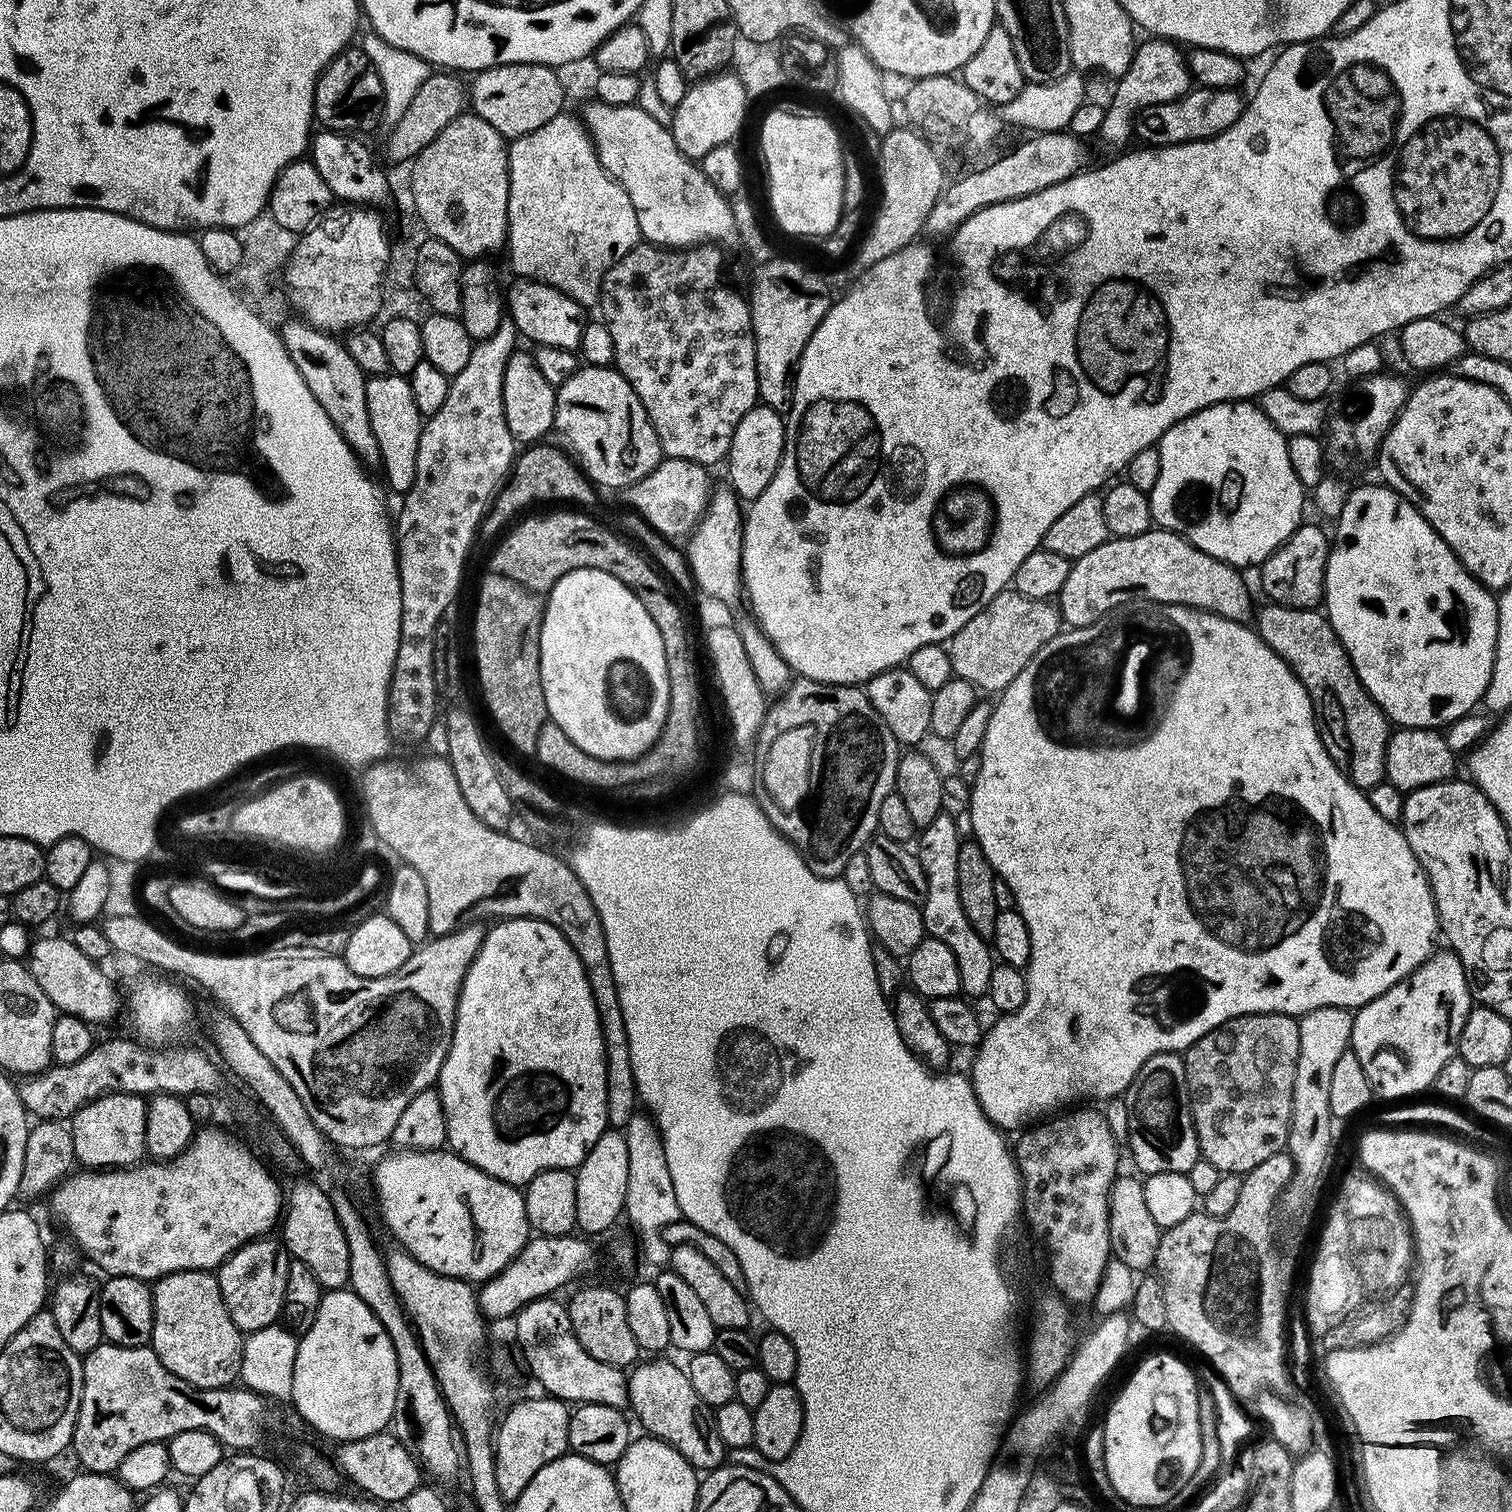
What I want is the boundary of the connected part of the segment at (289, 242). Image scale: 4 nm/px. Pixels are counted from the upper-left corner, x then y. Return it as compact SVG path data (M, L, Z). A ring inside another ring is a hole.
M263 212L256 219L252 219L246 226L238 230L243 246L243 260L239 264L236 279L243 293L253 301L259 300L257 312L264 321L273 326L279 326L287 319L286 292L283 285L288 260L296 248L297 235L287 230L274 220L271 213ZM284 291L284 292L283 292ZM285 296L285 300L284 300Z

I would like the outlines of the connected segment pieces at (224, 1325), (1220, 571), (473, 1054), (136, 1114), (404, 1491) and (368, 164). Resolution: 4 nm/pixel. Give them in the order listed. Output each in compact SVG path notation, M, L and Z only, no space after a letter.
M172 1272L151 1285L153 1326L150 1347L191 1388L227 1388L237 1383L245 1337L236 1329L212 1272Z
M1149 530L1137 536L1108 538L1090 554L1072 560L1066 586L1058 597L1060 619L1068 628L1085 628L1108 615L1117 606L1132 601L1154 604L1186 604L1201 612L1212 612L1239 624L1254 616L1252 596L1241 569L1210 558L1184 537L1167 530Z
M504 918L493 924L496 925L485 931L482 946L473 958L460 987L460 997L456 1003L456 1025L452 1031L452 1045L448 1048L440 1071L438 1091L446 1118L447 1147L478 1170L504 1180L508 1184L523 1186L529 1184L542 1170L579 1168L586 1154L594 1146L594 1142L598 1142L598 1138L609 1127L606 1110L604 1035L600 1025L600 1011L596 1008L584 964L570 946L570 942L566 942L566 938L557 928L545 920L531 918Z
M110 1092L78 1110L70 1121L77 1161L88 1170L131 1168L141 1163L147 1149L147 1113L145 1097L131 1092Z
M385 1430L361 1440L350 1440L341 1443L339 1448L340 1453L337 1454L335 1463L343 1479L357 1484L364 1491L361 1493L367 1494L377 1502L402 1502L415 1488L421 1487L422 1469L419 1463L391 1431Z
M317 131L310 140L310 159L337 201L352 206L380 206L388 196L388 176L376 165L371 150L360 140L363 139L343 132Z

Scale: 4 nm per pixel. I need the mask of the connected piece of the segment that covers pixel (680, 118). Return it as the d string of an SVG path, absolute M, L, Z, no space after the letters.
M722 73L695 81L671 113L672 137L680 152L688 159L702 160L715 146L731 143L744 124L746 106L750 102L743 84L735 74Z

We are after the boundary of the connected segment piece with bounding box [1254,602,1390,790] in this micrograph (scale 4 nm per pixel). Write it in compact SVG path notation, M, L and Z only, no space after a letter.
M1265 603L1265 608L1255 613L1254 628L1260 637L1292 667L1292 672L1300 679L1312 700L1312 708L1318 717L1320 737L1330 754L1330 758L1352 781L1355 788L1367 790L1385 779L1384 763L1390 735L1390 721L1383 710L1370 698L1370 694L1357 678L1354 666L1334 634L1327 615L1323 611L1310 608L1287 608L1281 604Z

